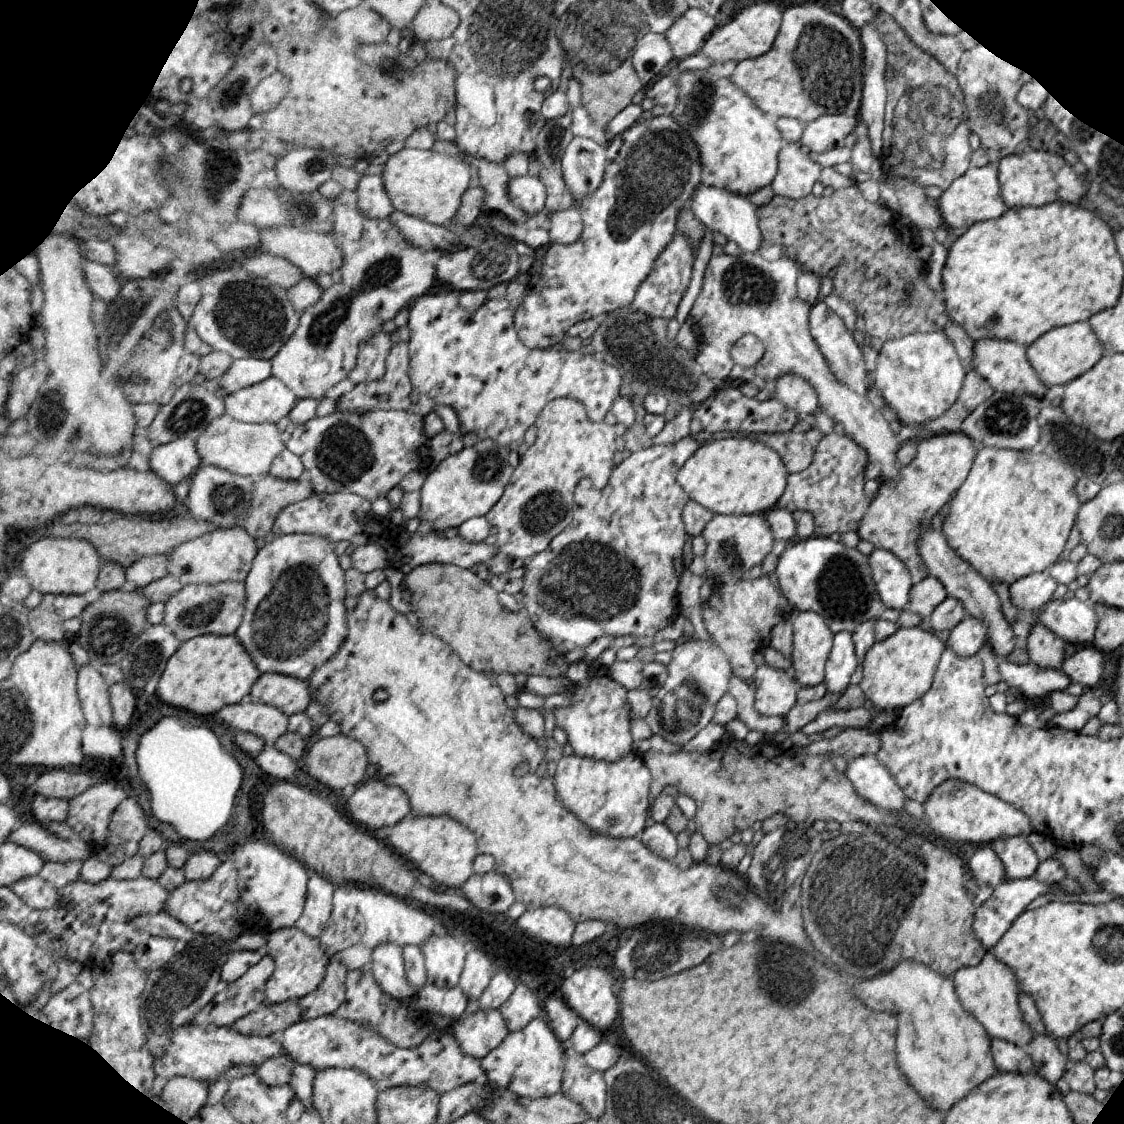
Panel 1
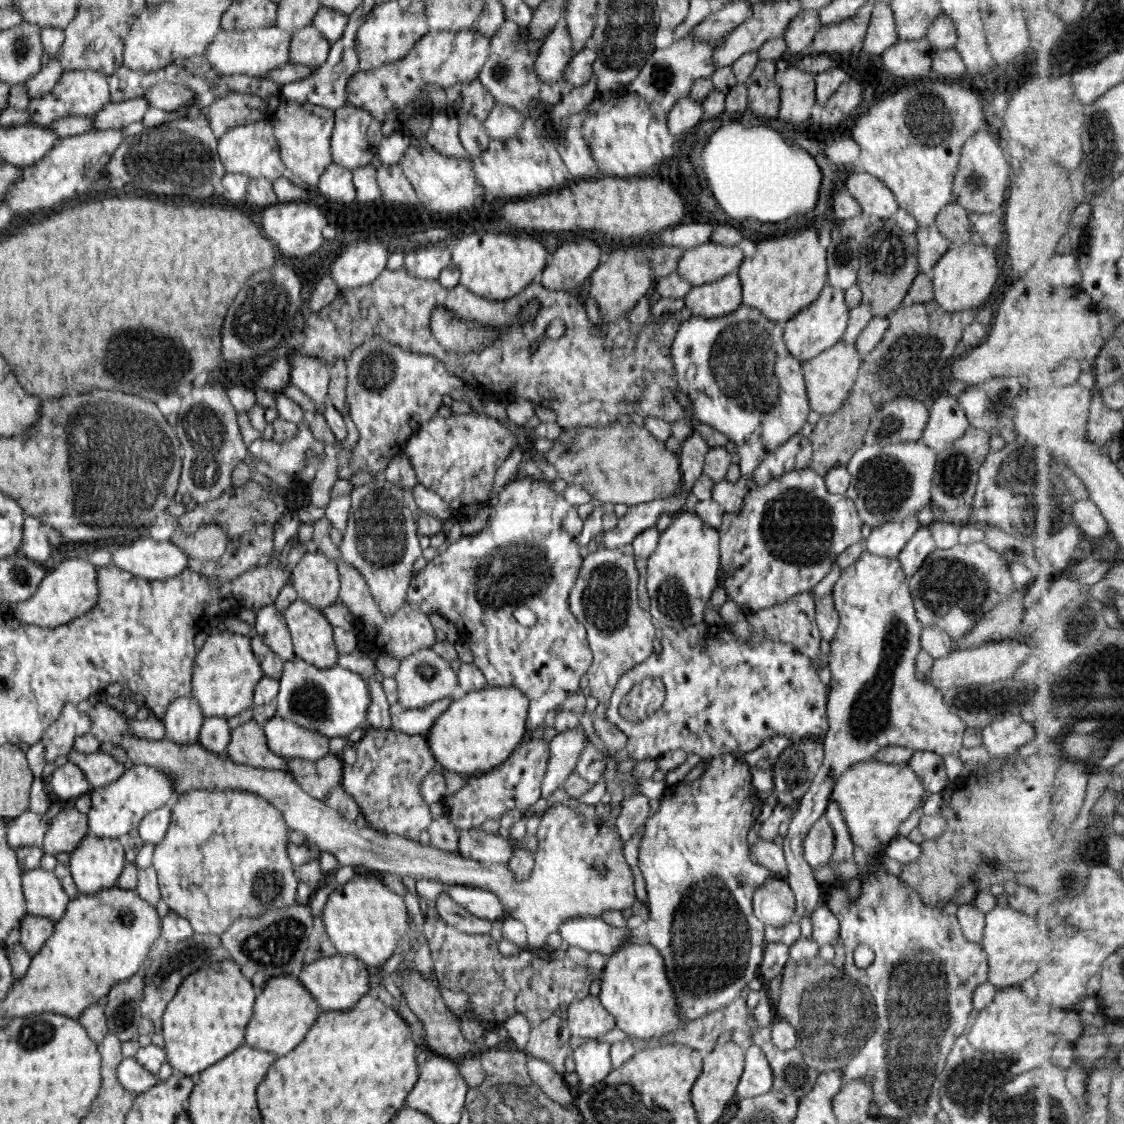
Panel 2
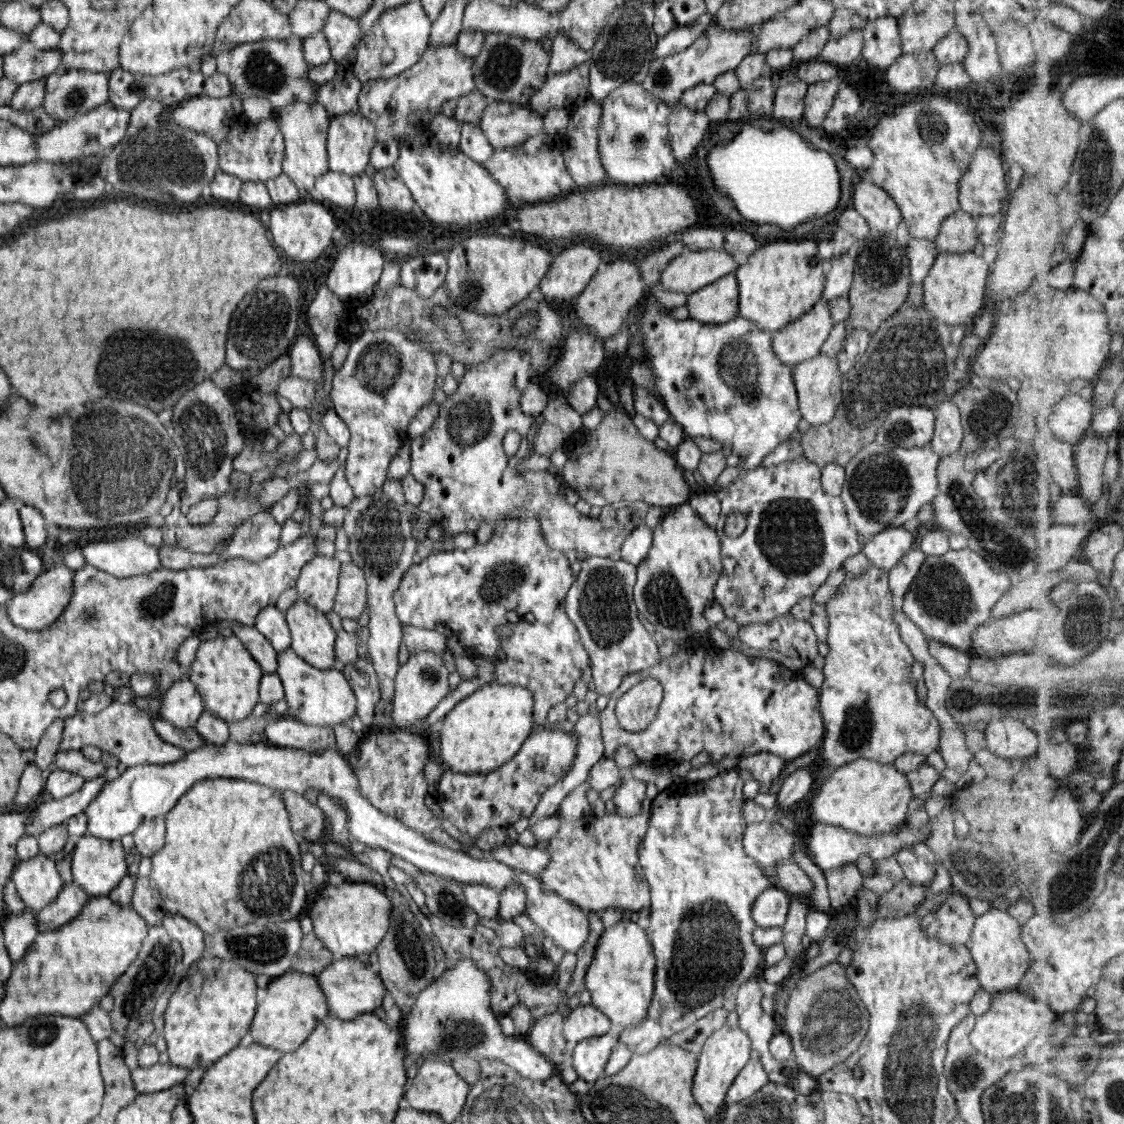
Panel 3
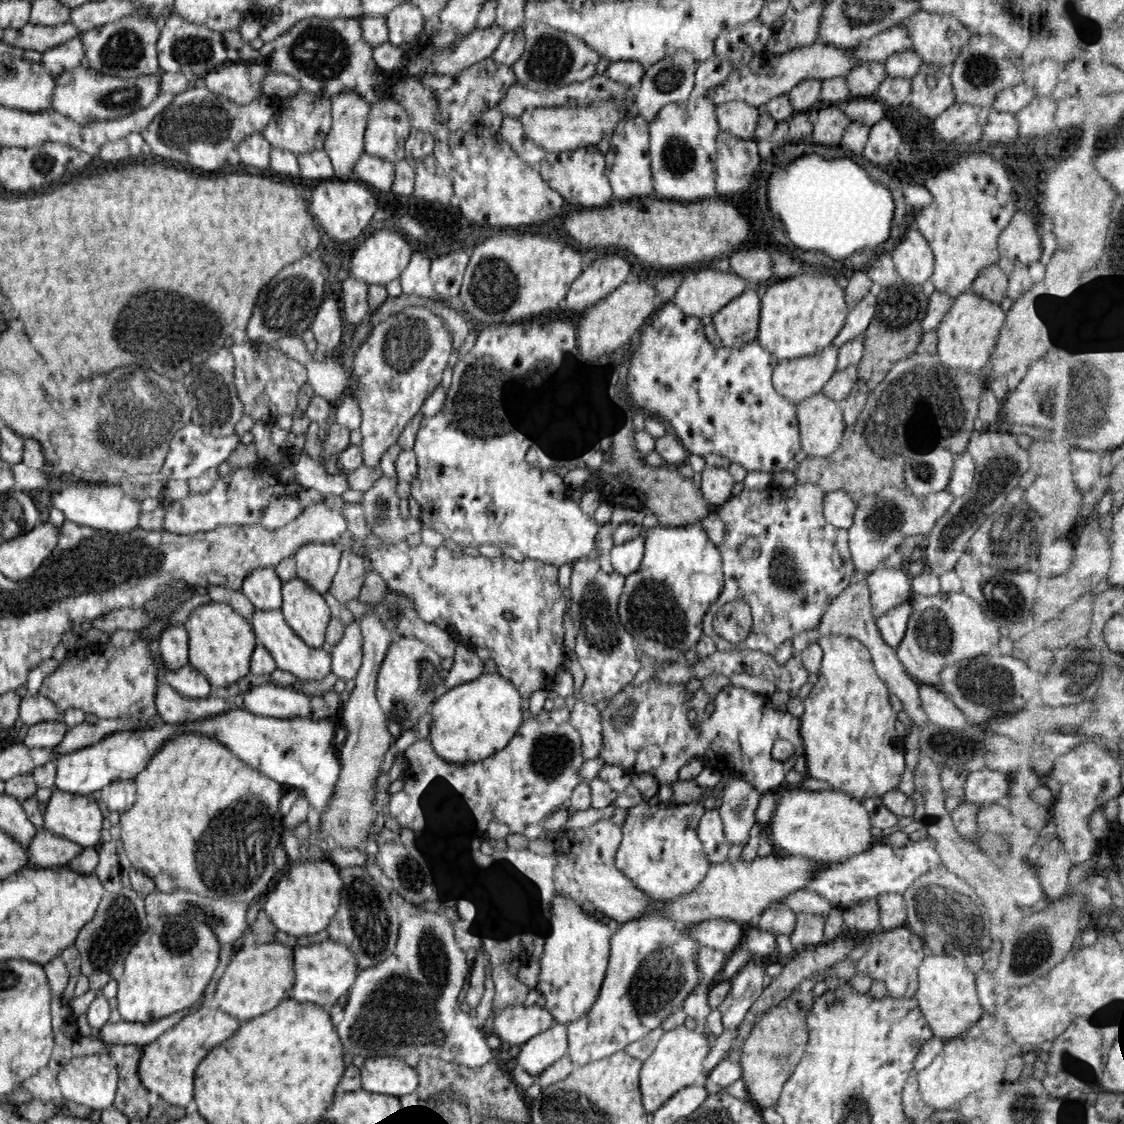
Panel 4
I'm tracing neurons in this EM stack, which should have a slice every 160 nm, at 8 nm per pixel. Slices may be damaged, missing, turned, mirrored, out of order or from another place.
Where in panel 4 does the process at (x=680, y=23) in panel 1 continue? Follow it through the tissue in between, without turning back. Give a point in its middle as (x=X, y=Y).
(x=685, y=1101)

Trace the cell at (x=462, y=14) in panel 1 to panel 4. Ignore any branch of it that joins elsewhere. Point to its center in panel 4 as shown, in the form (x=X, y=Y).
(x=844, y=1103)

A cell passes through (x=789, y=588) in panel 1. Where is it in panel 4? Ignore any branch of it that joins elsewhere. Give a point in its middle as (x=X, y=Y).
(x=309, y=665)

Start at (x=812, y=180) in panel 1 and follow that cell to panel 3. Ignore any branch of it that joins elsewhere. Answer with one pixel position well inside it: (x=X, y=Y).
(x=585, y=1022)

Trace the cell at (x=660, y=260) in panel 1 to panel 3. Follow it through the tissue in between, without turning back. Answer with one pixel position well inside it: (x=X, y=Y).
(x=630, y=798)

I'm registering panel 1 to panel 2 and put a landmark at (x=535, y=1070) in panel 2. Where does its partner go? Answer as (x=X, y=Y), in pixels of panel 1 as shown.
(x=878, y=163)

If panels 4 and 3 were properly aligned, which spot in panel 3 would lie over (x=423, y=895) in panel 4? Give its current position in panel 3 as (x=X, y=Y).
(x=457, y=907)

